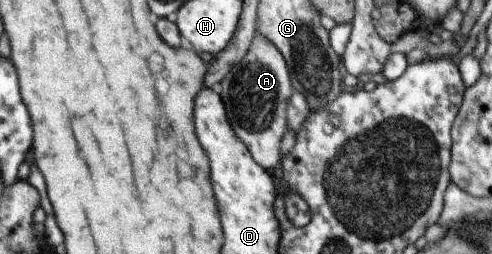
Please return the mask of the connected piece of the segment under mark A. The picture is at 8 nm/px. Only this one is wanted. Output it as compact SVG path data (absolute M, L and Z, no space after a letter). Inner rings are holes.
M258 31L246 56L235 64L217 87L226 107L230 126L252 151L254 161L266 172L277 174L281 166L281 144L287 129L287 104L293 95L289 70L280 51Z

